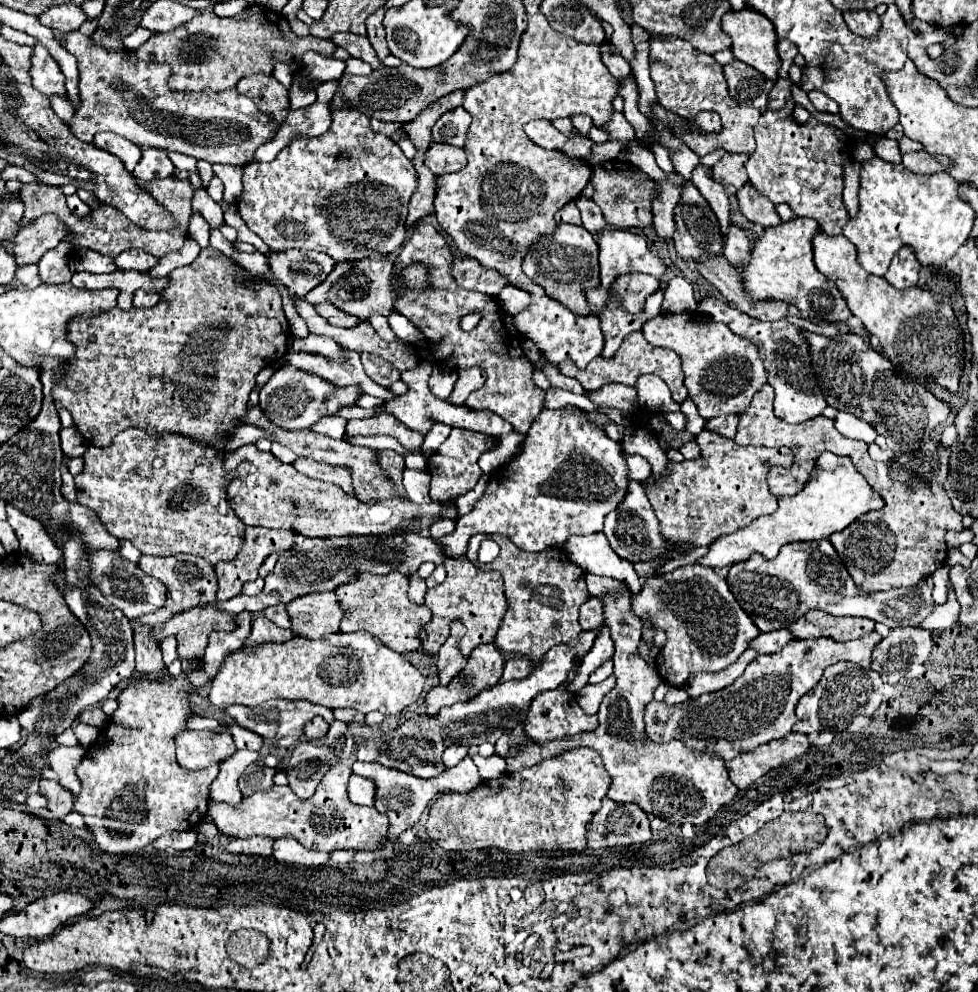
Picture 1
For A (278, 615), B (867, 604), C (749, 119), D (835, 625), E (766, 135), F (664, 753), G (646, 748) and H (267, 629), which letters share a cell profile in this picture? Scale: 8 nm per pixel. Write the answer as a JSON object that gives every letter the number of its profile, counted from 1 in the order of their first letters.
{"A":1,"B":2,"C":3,"D":4,"E":5,"F":6,"G":6,"H":7}

